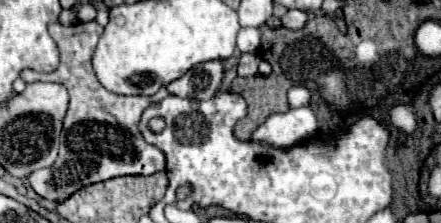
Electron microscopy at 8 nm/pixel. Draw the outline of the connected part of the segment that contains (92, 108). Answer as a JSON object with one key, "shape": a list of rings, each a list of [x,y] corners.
{"shape":[[[95,20],[87,24],[79,22],[73,26],[63,26],[59,22],[53,22],[49,24],[49,34],[57,42],[61,54],[59,66],[49,74],[23,70],[21,78],[27,84],[33,80],[61,82],[67,86],[71,102],[63,122],[59,158],[55,160],[53,166],[29,174],[31,188],[41,198],[47,198],[51,202],[63,202],[79,188],[95,182],[103,182],[117,176],[149,176],[159,170],[165,170],[163,152],[145,142],[145,138],[139,134],[137,124],[143,110],[155,102],[161,102],[169,92],[161,88],[153,96],[119,96],[105,90],[91,66],[93,50],[99,42],[99,36],[103,34],[103,28]]]}

